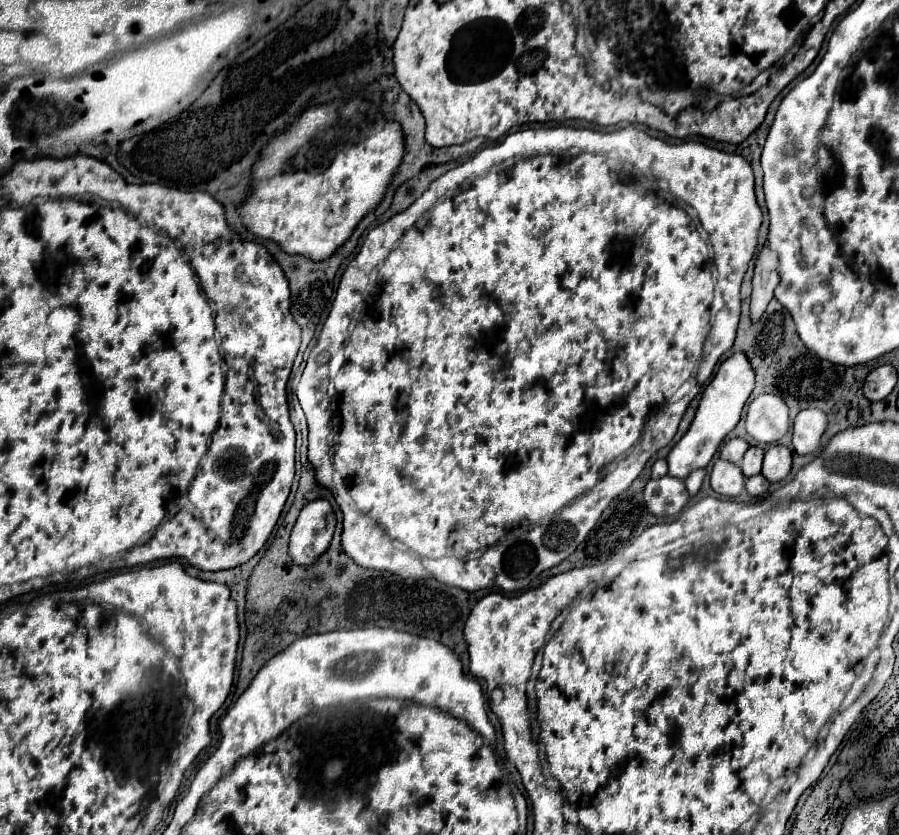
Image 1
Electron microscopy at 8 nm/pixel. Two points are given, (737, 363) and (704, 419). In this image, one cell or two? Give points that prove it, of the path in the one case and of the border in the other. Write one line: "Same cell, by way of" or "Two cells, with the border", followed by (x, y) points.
Same cell, by way of (735, 396)

